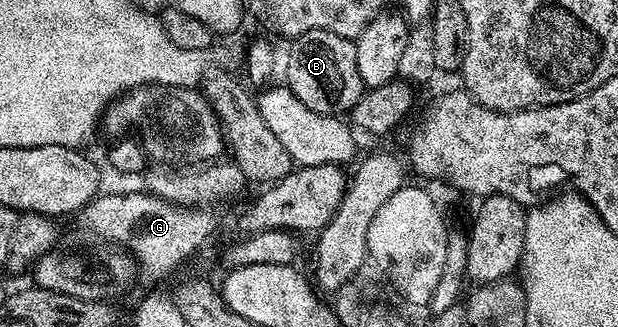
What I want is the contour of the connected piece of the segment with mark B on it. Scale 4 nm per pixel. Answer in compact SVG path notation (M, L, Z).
M313 29L290 40L289 47L285 85L295 94L297 101L309 105L313 113L342 116L351 112L365 93L361 75L357 73L354 42L325 29Z

